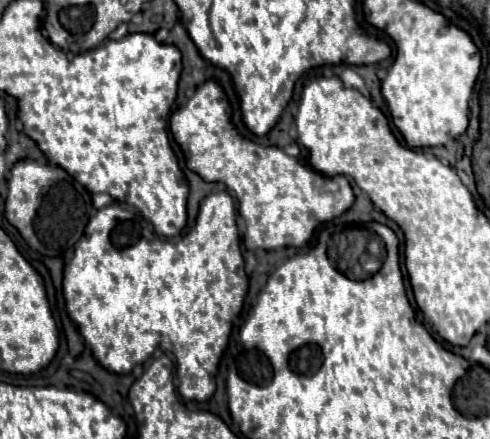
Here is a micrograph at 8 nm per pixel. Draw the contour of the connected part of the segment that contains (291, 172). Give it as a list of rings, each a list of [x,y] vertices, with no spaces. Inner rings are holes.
[[[207,81],[203,87],[207,87],[207,89],[197,89],[195,95],[187,101],[187,105],[171,115],[171,131],[173,131],[175,139],[181,143],[183,151],[185,151],[187,167],[191,171],[197,171],[205,181],[223,181],[237,195],[239,213],[247,221],[247,229],[243,233],[247,249],[303,247],[309,243],[309,239],[319,223],[339,217],[353,205],[355,195],[353,195],[353,189],[345,175],[325,177],[319,171],[315,171],[313,167],[299,163],[295,157],[289,157],[279,147],[271,147],[271,145],[263,147],[251,139],[243,137],[231,123],[229,101],[227,99],[211,101],[211,93],[225,93],[221,83]]]

